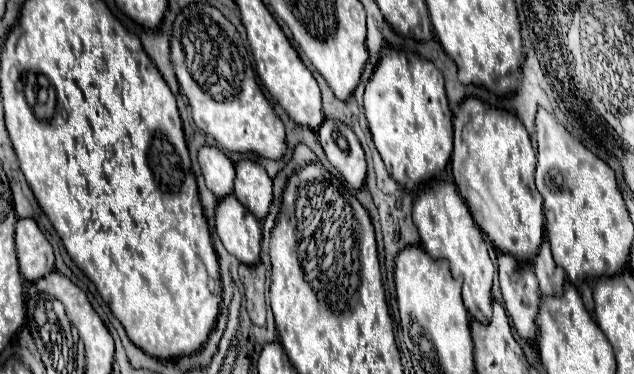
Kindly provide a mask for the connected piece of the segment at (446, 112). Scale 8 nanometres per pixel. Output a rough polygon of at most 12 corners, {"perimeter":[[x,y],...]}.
{"perimeter":[[380,56],[364,110],[390,176],[414,190],[452,156],[440,70]]}

